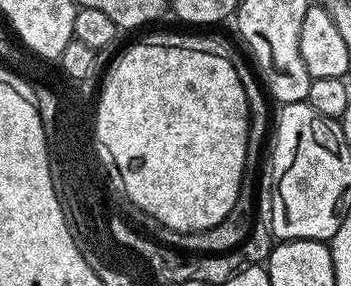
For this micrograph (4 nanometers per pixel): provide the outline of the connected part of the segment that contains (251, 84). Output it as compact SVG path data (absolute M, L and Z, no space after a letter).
M184 32L174 38L174 44L178 48L194 48L202 52L211 52L214 56L222 56L222 60L230 60L234 64L234 72L238 72L238 80L242 80L242 89L246 91L246 104L248 105L248 143L246 144L246 164L242 172L242 184L238 192L238 200L226 216L218 224L214 224L205 230L195 230L194 232L178 232L174 228L166 228L158 220L150 217L143 219L143 229L147 237L155 238L164 246L169 246L175 250L182 250L185 254L225 254L231 250L239 250L241 244L247 240L252 231L252 224L258 217L258 197L256 198L256 169L260 166L260 153L265 153L264 137L270 134L270 114L268 118L268 106L270 98L266 93L249 55L235 41L216 34L220 32Z

